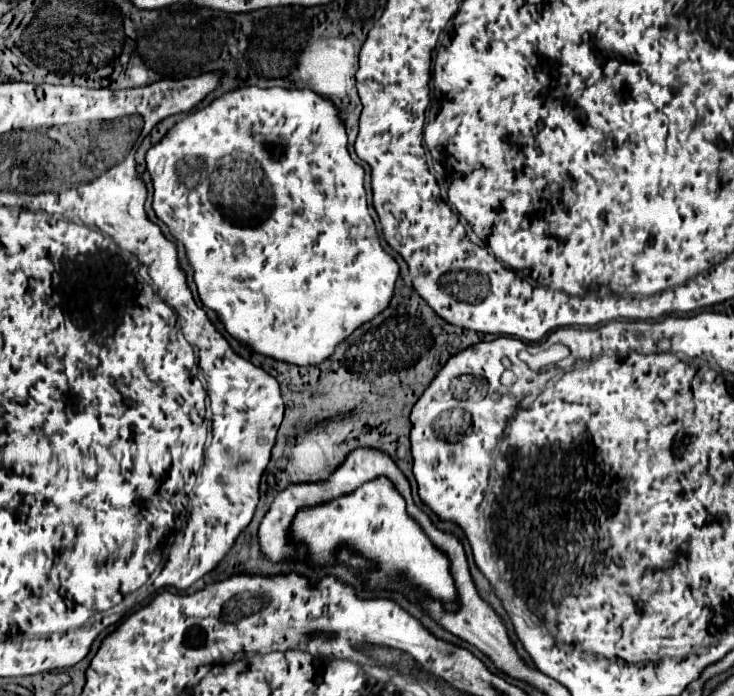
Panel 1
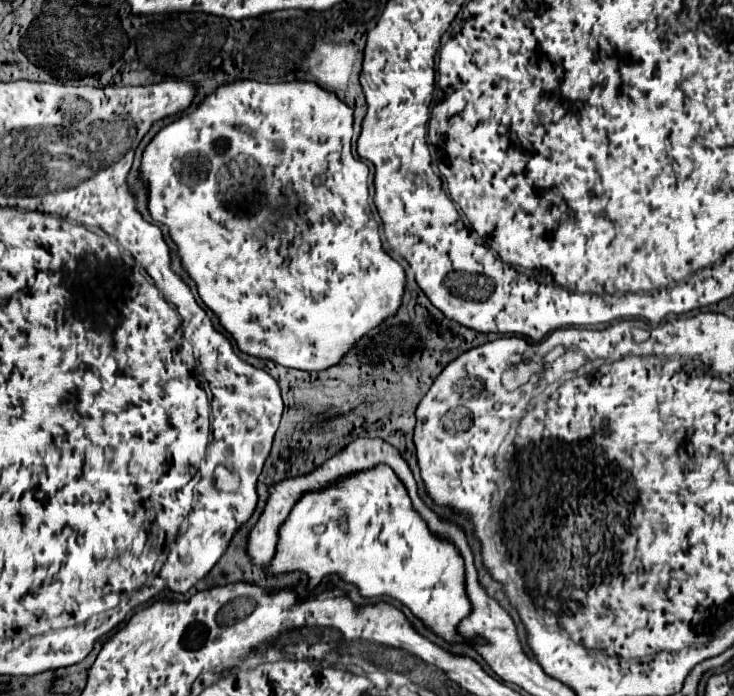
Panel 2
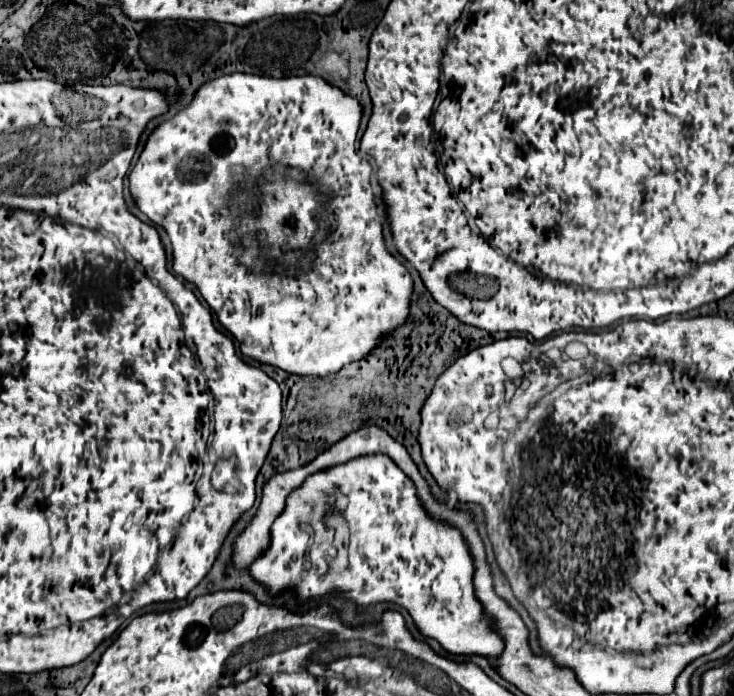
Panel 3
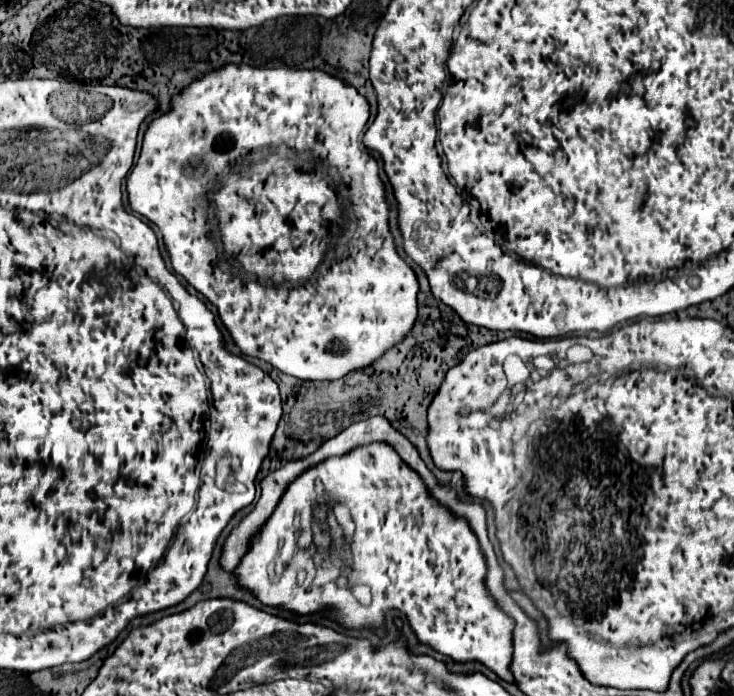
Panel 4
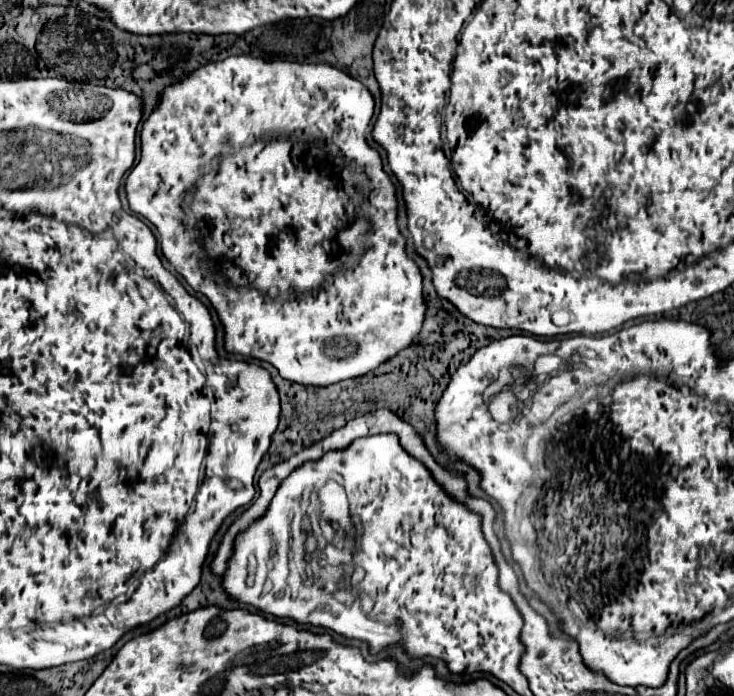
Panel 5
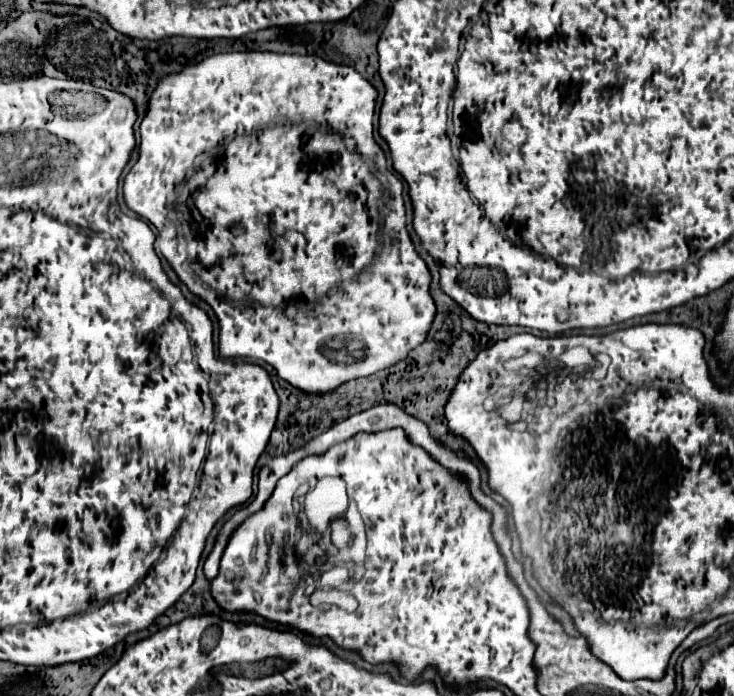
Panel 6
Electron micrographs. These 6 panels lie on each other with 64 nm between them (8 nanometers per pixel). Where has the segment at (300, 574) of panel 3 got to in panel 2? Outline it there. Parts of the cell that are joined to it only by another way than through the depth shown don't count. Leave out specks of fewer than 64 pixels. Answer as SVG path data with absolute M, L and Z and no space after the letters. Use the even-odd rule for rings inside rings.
M388 464L344 476L324 490L306 492L280 526L276 556L264 566L264 572L274 576L304 572L308 574L308 590L314 590L324 576L338 574L344 582L354 584L364 598L396 598L448 644L484 644L482 638L466 640L458 632L460 620L472 610L466 594L464 558L450 540L428 530L426 520L412 508L408 490ZM342 506L350 526L348 534L338 532L336 526Z

